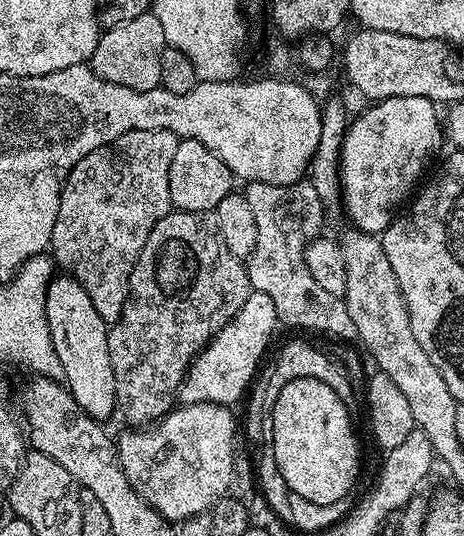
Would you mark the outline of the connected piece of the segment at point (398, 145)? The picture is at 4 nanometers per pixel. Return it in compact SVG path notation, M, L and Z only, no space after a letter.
M423 96L383 98L374 101L370 106L373 106L370 110L363 111L357 119L354 117L348 123L341 152L341 197L343 210L349 213L350 220L354 222L352 225L365 234L380 236L393 223L399 210L397 205L401 201L404 203L422 181L421 173L424 172L425 165L440 148L441 138L443 142L443 122L439 114L437 118L438 107Z

